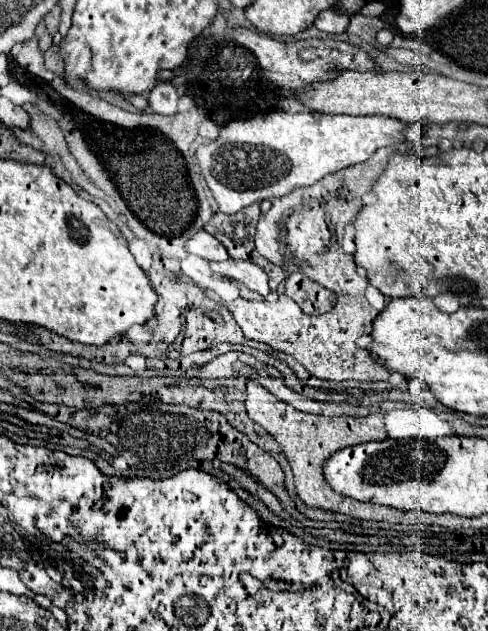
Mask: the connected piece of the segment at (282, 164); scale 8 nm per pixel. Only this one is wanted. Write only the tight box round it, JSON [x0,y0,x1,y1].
[196,110,408,214]

